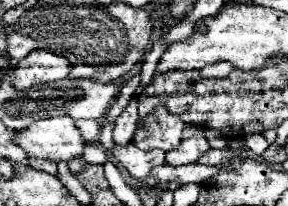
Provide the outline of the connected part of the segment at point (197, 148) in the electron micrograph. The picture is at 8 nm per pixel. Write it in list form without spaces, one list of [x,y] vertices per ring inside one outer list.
[[[185,126],[181,146],[177,150],[167,152],[167,164],[179,166],[179,164],[193,164],[201,154],[209,152],[209,142],[203,134],[201,126]]]

